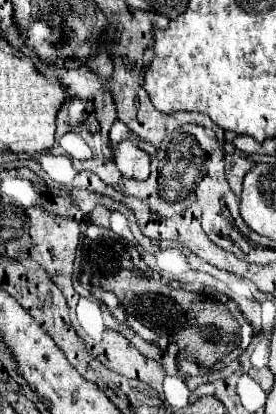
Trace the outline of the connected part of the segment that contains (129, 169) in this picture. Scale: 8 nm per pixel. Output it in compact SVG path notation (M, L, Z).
M125 139L119 143L119 147L113 151L115 163L123 177L131 179L147 179L151 171L151 157L131 139Z

